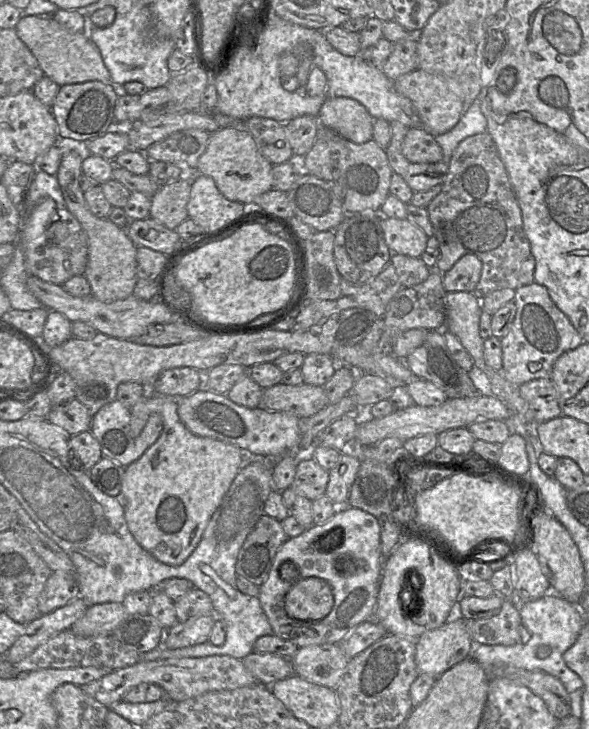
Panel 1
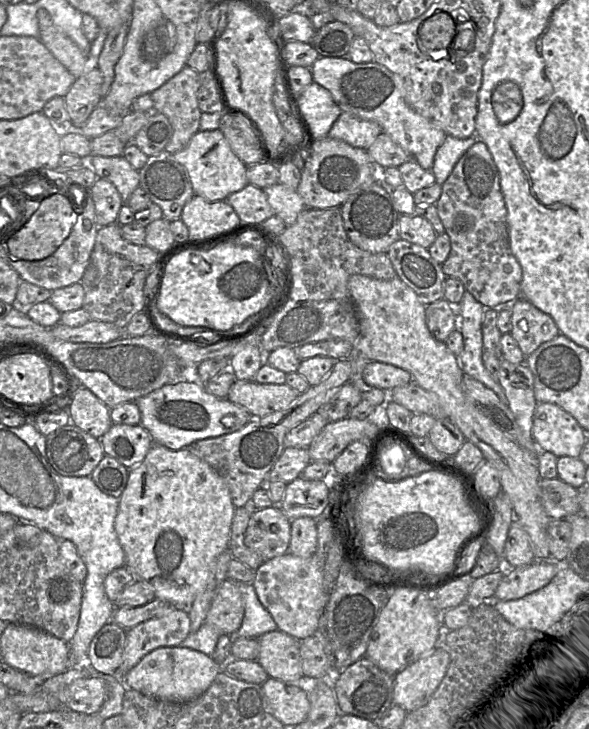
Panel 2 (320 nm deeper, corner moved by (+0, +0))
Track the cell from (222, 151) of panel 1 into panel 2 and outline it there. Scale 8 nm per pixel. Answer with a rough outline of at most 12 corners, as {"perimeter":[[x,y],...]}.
{"perimeter":[[219,129],[172,155],[194,194],[225,200],[249,183]]}

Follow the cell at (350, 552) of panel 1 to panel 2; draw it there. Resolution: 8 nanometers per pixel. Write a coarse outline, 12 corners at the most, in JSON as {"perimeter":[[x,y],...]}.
{"perimeter":[[321,559],[264,561],[253,587],[278,630],[318,632],[330,597]]}

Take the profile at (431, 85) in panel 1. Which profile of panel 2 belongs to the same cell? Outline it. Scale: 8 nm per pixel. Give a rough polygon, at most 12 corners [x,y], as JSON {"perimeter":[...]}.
{"perimeter":[[320,56],[313,82],[431,170],[446,133],[411,108],[399,75]]}

